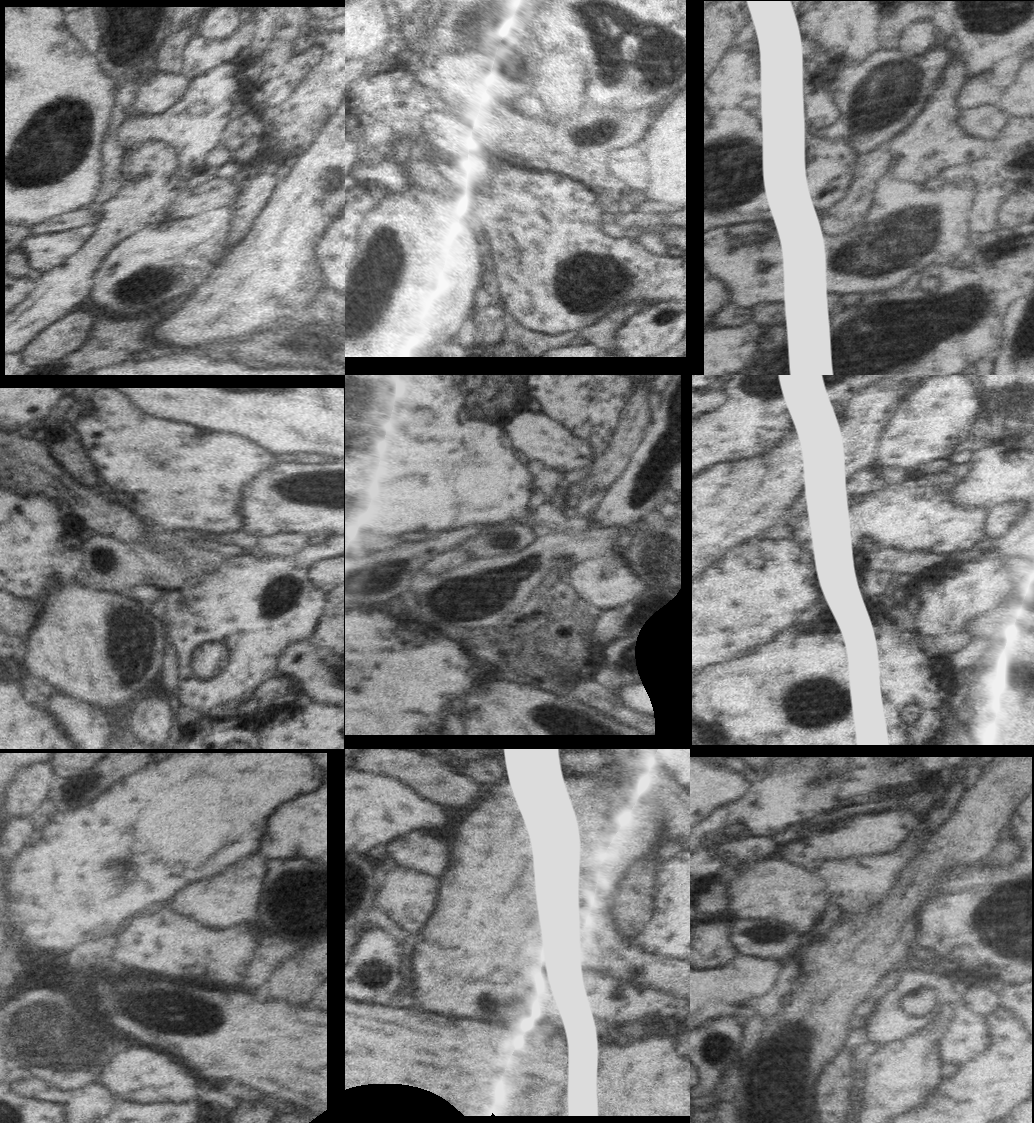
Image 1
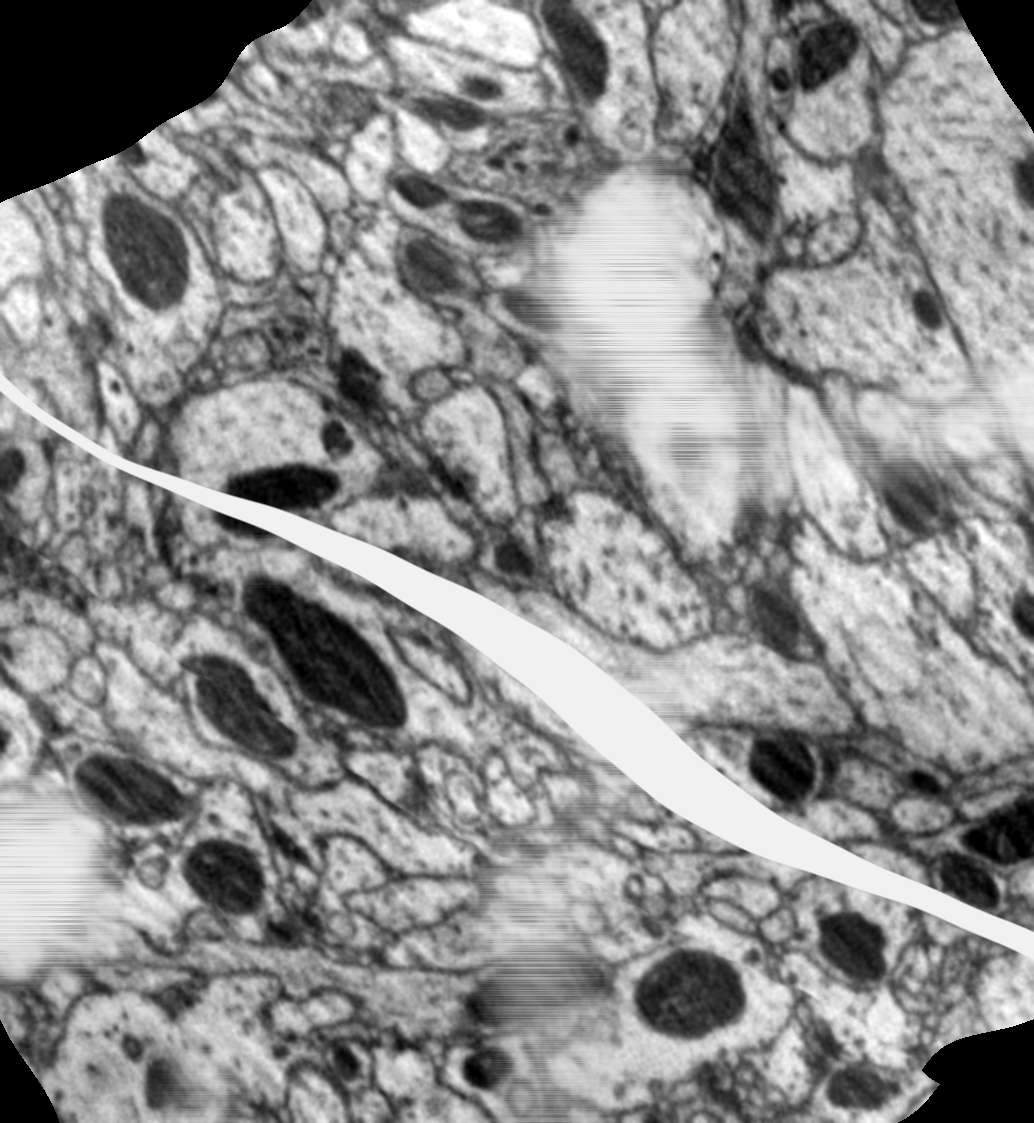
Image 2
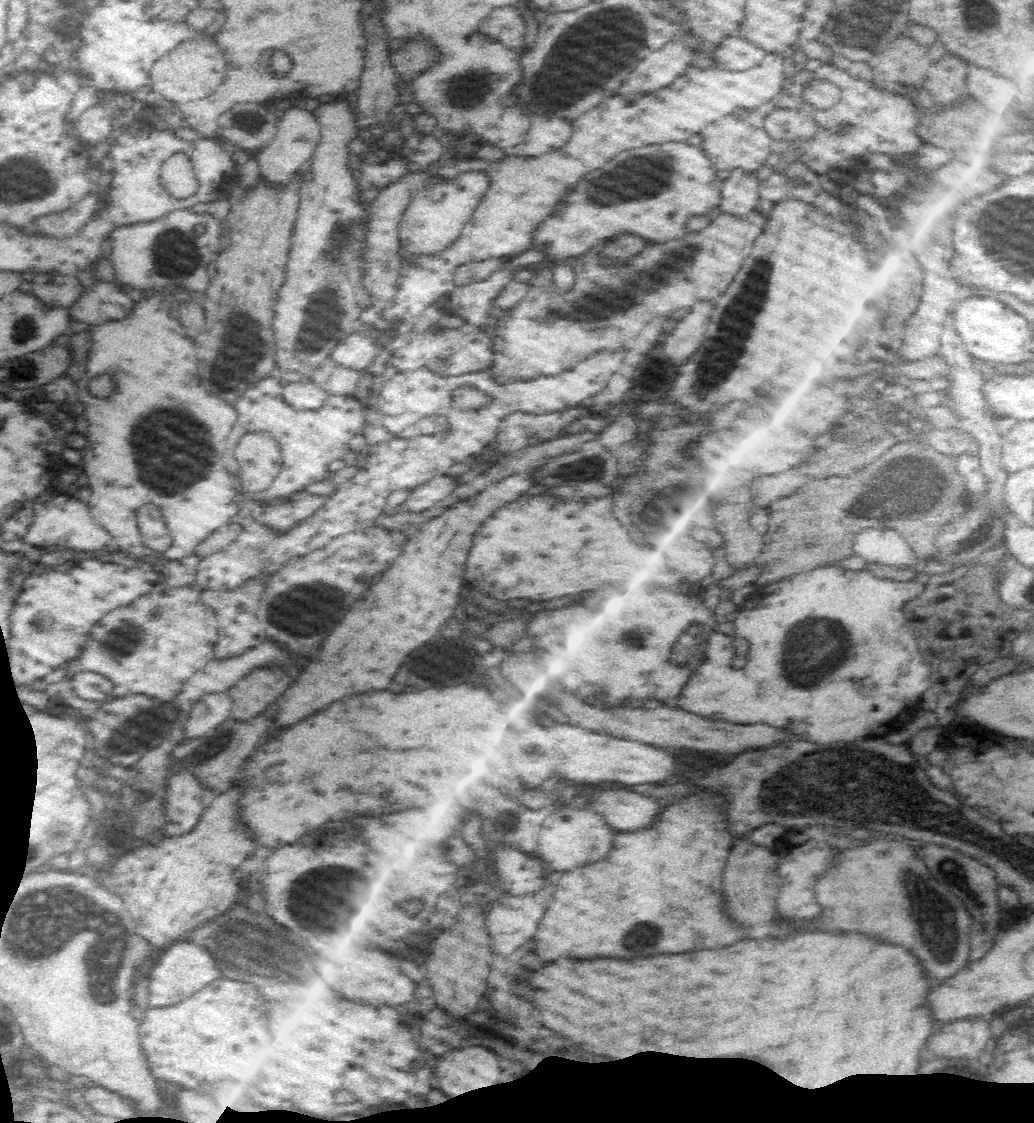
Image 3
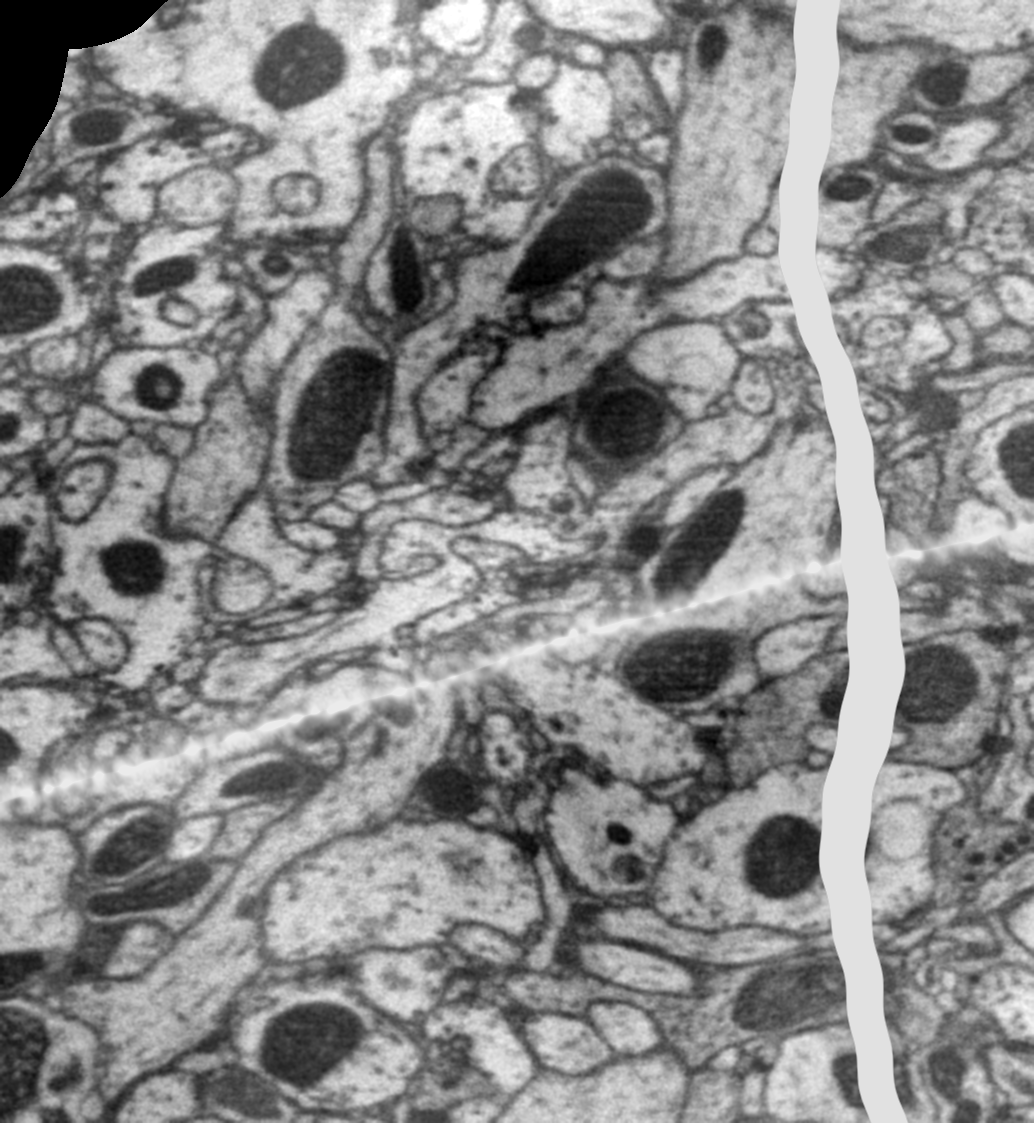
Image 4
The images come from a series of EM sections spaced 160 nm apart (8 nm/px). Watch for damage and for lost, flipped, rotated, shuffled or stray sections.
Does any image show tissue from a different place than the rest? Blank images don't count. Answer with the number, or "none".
none

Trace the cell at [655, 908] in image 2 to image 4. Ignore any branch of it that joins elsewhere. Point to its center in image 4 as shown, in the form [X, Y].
[304, 574]

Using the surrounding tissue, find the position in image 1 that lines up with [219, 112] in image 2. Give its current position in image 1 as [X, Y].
[667, 419]

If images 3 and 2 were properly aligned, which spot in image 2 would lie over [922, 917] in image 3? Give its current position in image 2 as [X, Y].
[820, 77]

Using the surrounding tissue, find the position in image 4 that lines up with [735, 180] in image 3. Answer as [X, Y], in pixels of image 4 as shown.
[743, 363]

